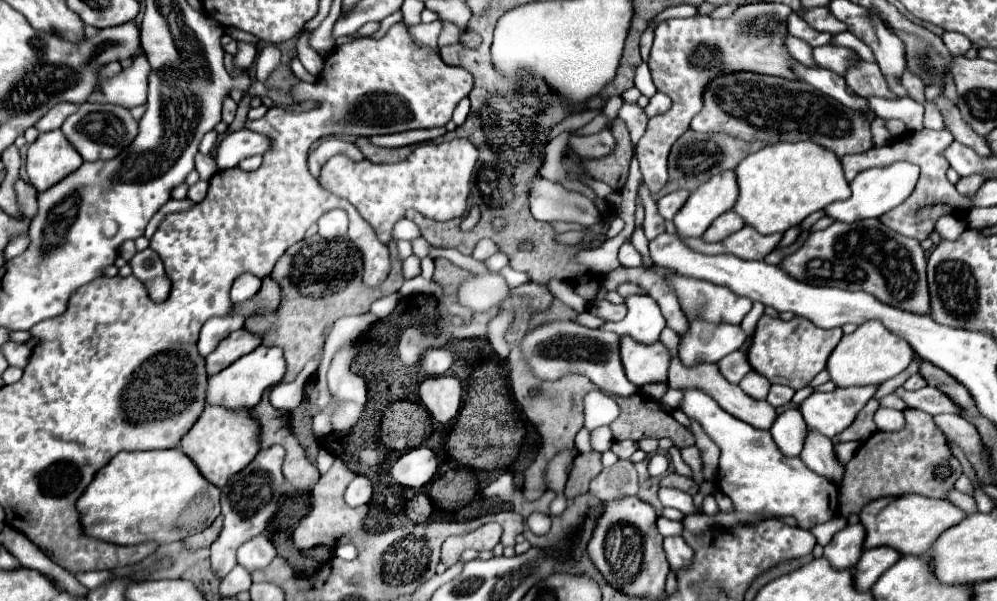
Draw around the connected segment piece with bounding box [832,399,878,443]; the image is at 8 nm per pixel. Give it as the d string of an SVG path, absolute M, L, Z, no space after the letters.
M870 399L864 405L864 409L858 413L858 417L854 419L854 423L848 429L844 429L840 435L836 435L832 441L834 443L840 443L840 441L866 441L876 431L876 425L872 421L876 409L878 409L878 401Z

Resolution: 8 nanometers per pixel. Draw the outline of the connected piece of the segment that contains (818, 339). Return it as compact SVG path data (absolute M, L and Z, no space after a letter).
M762 315L752 335L752 343L748 347L748 361L752 369L764 375L770 383L802 389L822 369L826 369L826 361L840 339L842 339L842 329L820 329L814 327L814 323L810 323L804 317L782 321Z

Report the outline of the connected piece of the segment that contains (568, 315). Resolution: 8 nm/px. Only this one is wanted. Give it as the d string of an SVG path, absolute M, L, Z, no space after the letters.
M554 299L550 309L546 311L538 311L530 317L530 325L528 325L528 331L542 325L542 323L548 323L548 321L576 321L576 311L568 305L564 305L560 299Z

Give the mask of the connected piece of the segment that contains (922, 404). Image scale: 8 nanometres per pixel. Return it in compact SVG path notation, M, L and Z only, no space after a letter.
M900 387L900 389L896 389L896 395L900 395L908 407L922 409L930 415L954 413L954 415L966 417L964 411L960 407L956 407L956 403L952 399L948 399L948 395L944 395L944 393L940 393L938 389L932 389L932 387L924 387L924 389L918 389L918 391L904 391Z

